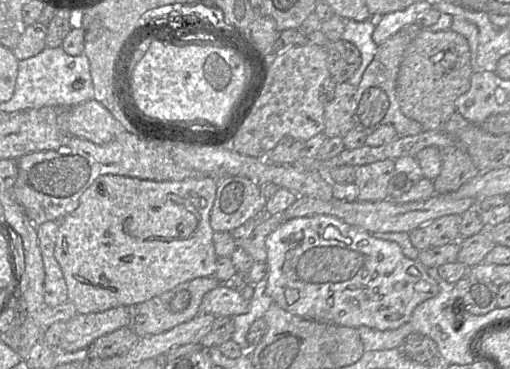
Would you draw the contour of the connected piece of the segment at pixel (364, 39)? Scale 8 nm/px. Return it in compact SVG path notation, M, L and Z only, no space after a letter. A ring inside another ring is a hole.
M370 18L361 22L352 20L345 21L345 29L341 39L355 45L361 54L361 64L348 80L354 87L359 85L365 69L375 56L377 45L372 39L372 34L377 19L378 18Z

